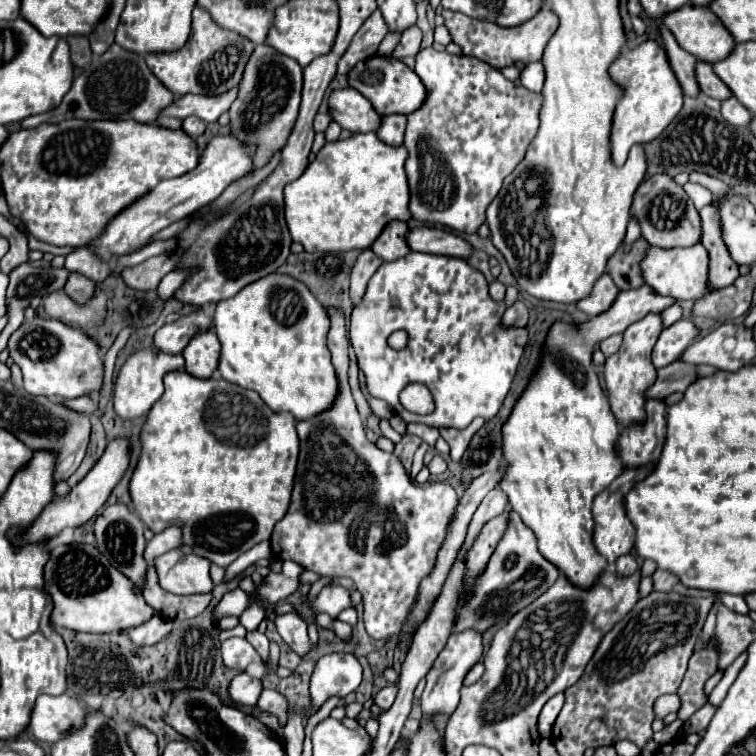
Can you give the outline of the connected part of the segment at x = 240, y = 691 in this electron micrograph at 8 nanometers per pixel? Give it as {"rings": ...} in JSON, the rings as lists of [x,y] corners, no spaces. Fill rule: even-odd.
{"rings":[[[242,672],[238,674],[232,682],[230,682],[230,696],[232,700],[240,702],[240,704],[248,704],[248,706],[256,706],[258,696],[262,692],[262,682],[252,678],[250,674]]]}

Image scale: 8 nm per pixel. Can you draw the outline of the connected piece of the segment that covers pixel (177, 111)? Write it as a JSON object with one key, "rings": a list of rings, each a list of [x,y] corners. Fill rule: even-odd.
{"rings":[[[238,86],[230,88],[230,92],[222,96],[180,96],[162,114],[178,116],[178,118],[198,116],[210,124],[210,122],[218,122],[218,118],[230,110],[236,96],[238,96]]]}

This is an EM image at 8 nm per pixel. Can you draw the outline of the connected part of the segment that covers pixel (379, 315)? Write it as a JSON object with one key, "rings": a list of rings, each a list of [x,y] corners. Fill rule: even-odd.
{"rings":[[[410,252],[402,260],[384,262],[370,278],[366,296],[362,304],[354,308],[350,322],[350,344],[356,352],[358,368],[366,376],[368,394],[386,400],[394,408],[394,412],[402,416],[406,422],[422,422],[434,428],[466,428],[476,416],[482,416],[484,420],[494,418],[510,390],[512,378],[516,374],[520,356],[528,340],[526,328],[502,330],[500,318],[504,310],[504,302],[494,302],[490,298],[488,282],[466,260]],[[394,330],[408,332],[406,348],[392,350],[386,344],[388,336]],[[410,382],[422,382],[430,388],[436,402],[434,414],[418,416],[402,408],[398,394]]]}

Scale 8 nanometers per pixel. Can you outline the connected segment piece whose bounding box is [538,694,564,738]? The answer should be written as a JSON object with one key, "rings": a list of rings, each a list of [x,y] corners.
{"rings":[[[556,694],[554,698],[550,698],[542,712],[540,712],[540,718],[538,718],[538,732],[542,734],[542,738],[548,738],[550,736],[550,728],[558,716],[558,712],[562,710],[562,704],[564,704],[564,694]]]}

